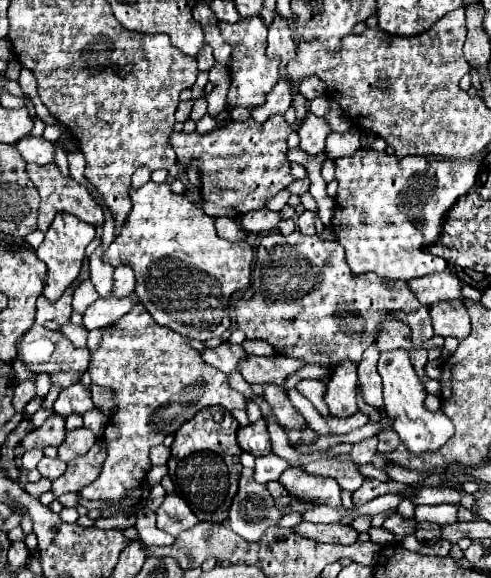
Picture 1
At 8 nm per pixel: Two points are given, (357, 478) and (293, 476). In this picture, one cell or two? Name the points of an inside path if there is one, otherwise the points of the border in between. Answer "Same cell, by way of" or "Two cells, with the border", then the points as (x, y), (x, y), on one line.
Two cells, with the border (301, 467), (306, 473), (331, 477), (338, 482), (341, 490)

